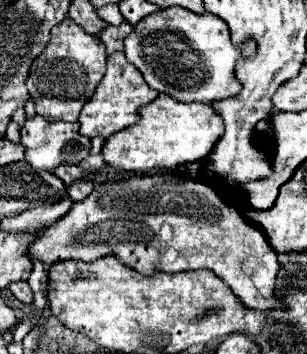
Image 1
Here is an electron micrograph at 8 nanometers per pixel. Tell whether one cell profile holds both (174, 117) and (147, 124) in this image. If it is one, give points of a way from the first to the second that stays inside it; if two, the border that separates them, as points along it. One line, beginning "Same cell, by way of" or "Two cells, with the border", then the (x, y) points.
Same cell, by way of (161, 123)

